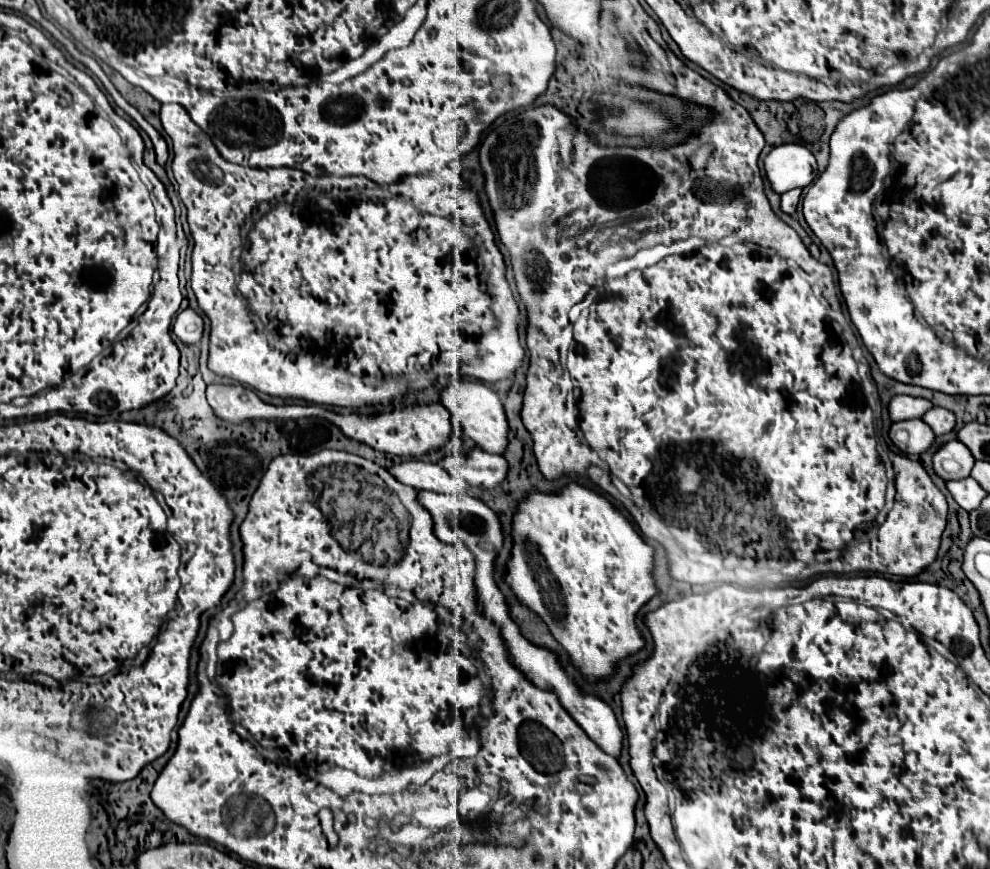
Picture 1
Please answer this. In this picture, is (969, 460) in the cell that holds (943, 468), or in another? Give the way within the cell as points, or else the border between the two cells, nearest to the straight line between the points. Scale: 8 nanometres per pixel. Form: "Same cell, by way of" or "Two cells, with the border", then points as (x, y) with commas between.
Same cell, by way of (961, 473)

